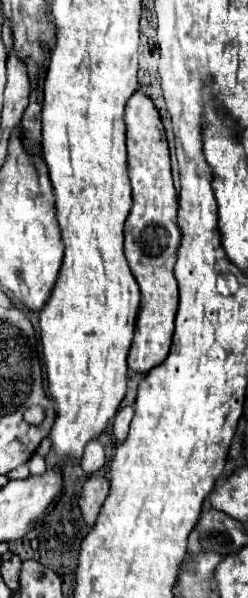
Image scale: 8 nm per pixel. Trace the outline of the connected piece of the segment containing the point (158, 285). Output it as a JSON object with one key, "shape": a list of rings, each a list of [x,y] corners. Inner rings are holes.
{"shape":[[[134,92],[130,96],[124,110],[124,124],[128,148],[128,178],[132,182],[134,198],[134,206],[124,226],[124,250],[130,270],[142,292],[134,342],[128,354],[128,368],[146,374],[154,366],[164,362],[174,334],[174,316],[178,308],[178,282],[174,276],[174,264],[180,244],[180,228],[176,216],[178,196],[170,174],[170,152],[166,132],[160,122],[158,110],[146,94]],[[148,228],[152,228],[154,232],[158,230],[158,236],[154,240],[150,240],[152,236],[148,236]]]}

